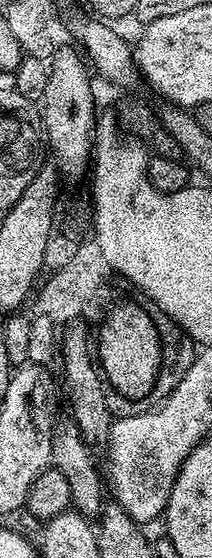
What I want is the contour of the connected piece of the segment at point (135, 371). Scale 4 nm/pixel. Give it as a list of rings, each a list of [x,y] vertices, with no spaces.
[[[120,303],[100,327],[98,366],[113,392],[128,399],[144,399],[150,393],[160,368],[158,329],[147,310],[136,303]]]

